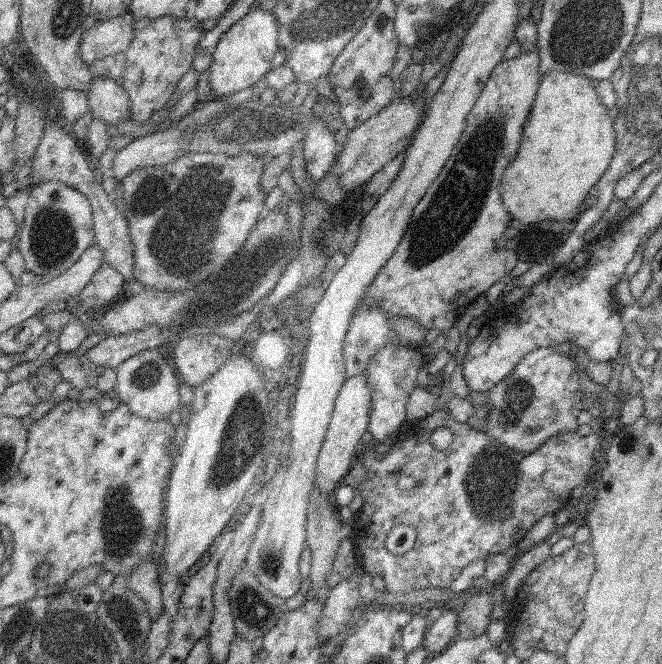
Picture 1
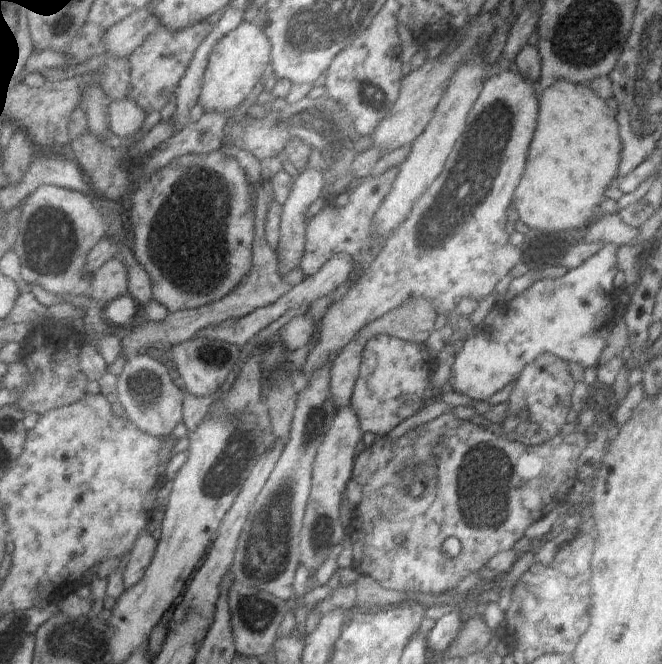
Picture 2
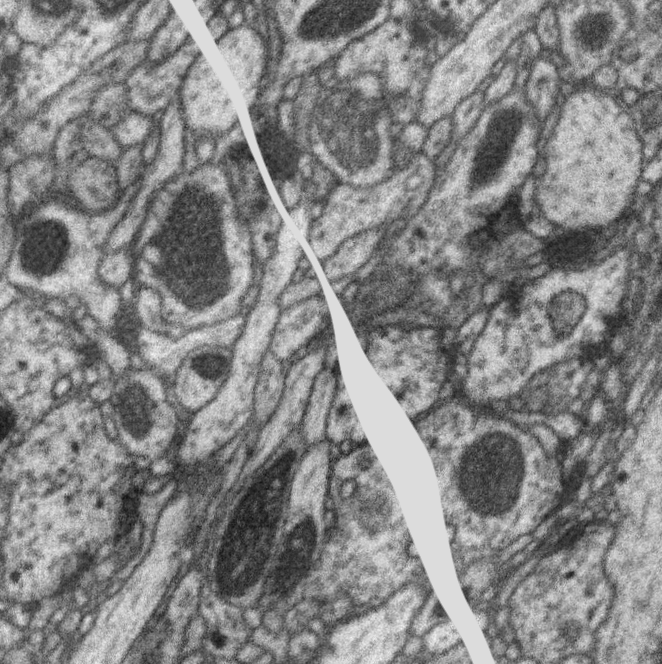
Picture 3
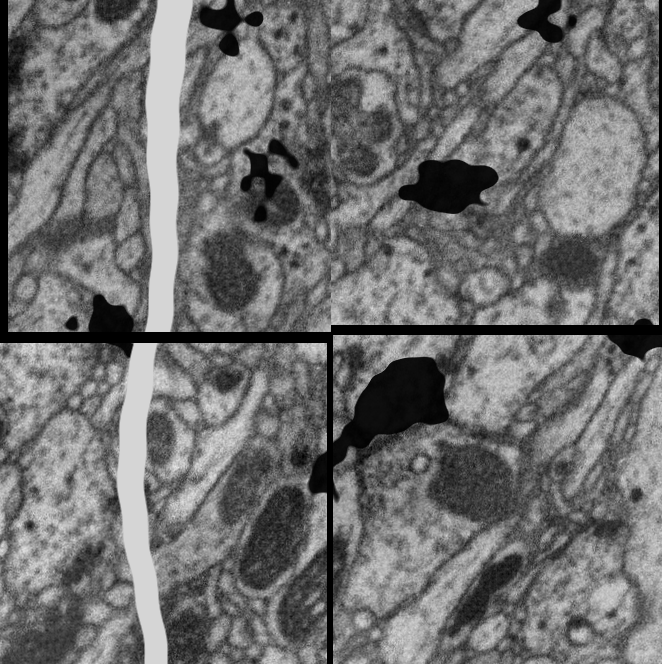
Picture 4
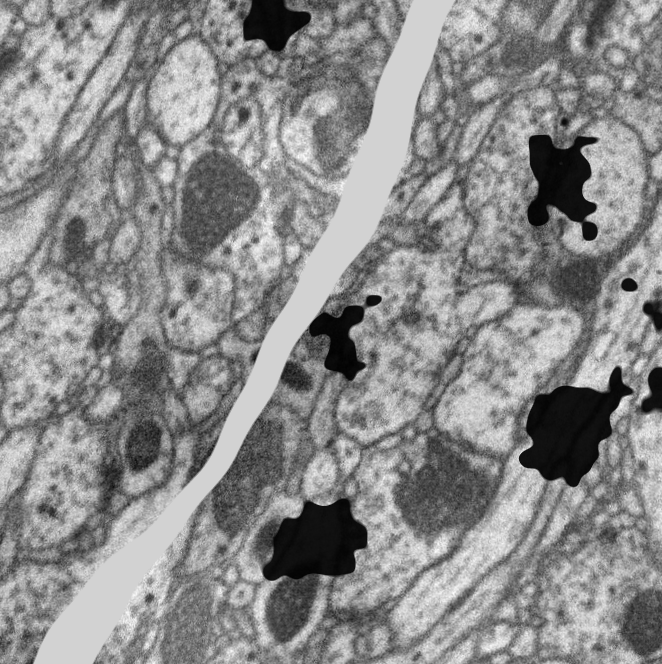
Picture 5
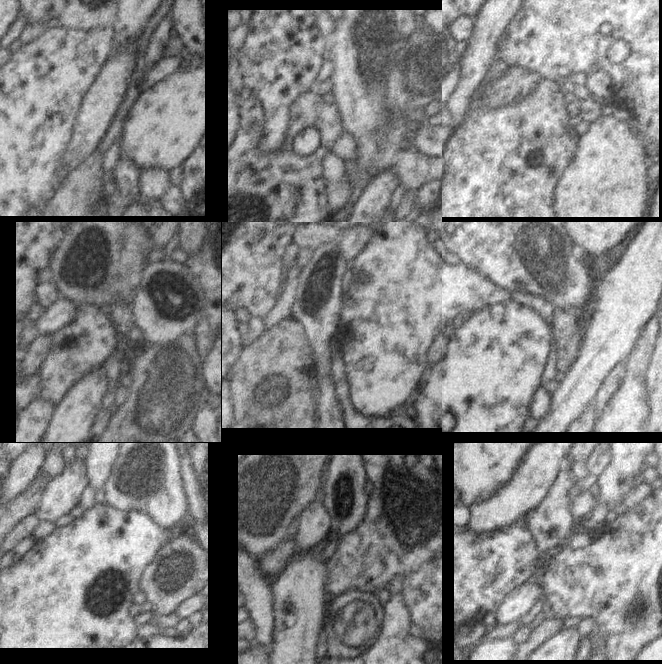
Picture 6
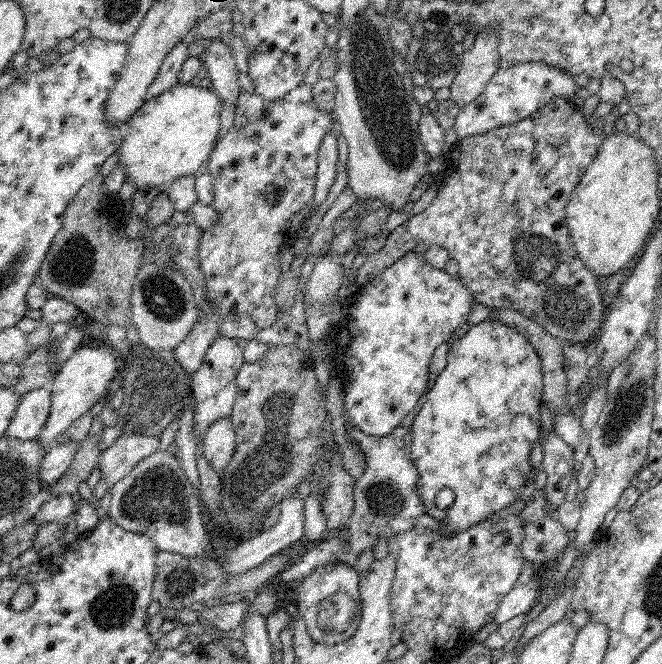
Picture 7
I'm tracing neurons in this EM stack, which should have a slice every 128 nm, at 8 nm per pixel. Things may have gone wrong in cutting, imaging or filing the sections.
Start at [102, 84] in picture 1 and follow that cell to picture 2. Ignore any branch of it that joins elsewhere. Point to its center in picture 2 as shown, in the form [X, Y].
[125, 118]

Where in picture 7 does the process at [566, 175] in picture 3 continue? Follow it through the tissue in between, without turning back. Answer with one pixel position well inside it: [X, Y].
[617, 201]

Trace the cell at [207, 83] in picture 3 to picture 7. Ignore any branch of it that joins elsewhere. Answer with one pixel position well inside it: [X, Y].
[173, 135]

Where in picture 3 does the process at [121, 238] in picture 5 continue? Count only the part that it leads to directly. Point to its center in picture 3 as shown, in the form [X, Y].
[115, 269]

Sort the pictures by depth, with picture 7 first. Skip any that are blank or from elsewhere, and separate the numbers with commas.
7, 6, 5, 4, 3, 2, 1

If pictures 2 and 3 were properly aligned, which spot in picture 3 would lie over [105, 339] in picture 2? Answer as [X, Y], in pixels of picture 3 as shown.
[97, 342]

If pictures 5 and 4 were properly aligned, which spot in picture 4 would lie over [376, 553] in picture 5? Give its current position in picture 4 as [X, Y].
[390, 551]

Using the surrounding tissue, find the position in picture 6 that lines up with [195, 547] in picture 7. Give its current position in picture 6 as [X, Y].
[182, 530]

